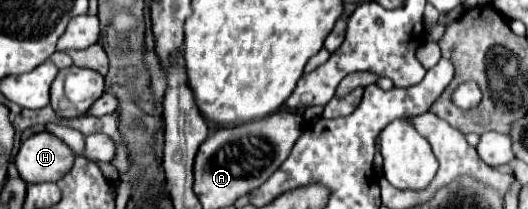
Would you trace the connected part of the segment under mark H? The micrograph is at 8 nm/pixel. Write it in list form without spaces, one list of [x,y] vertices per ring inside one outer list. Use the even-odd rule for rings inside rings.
[[[52,133],[28,137],[16,155],[16,167],[26,183],[60,181],[72,167],[74,151]]]

